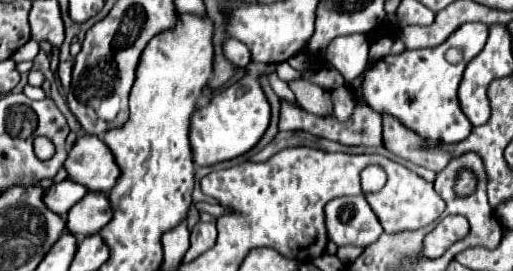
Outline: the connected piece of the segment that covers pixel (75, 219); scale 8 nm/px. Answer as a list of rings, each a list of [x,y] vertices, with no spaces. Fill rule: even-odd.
[[[87,192],[67,214],[67,232],[85,238],[97,234],[111,220],[111,206],[105,194]]]

